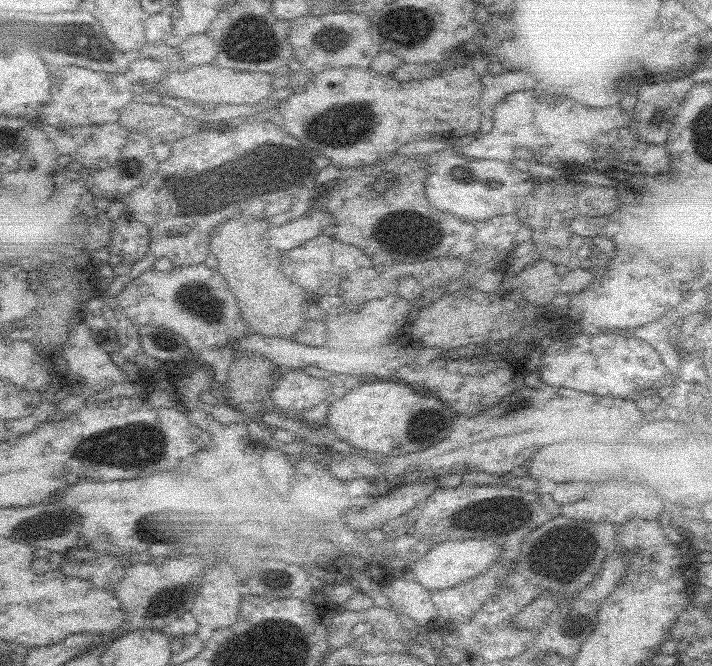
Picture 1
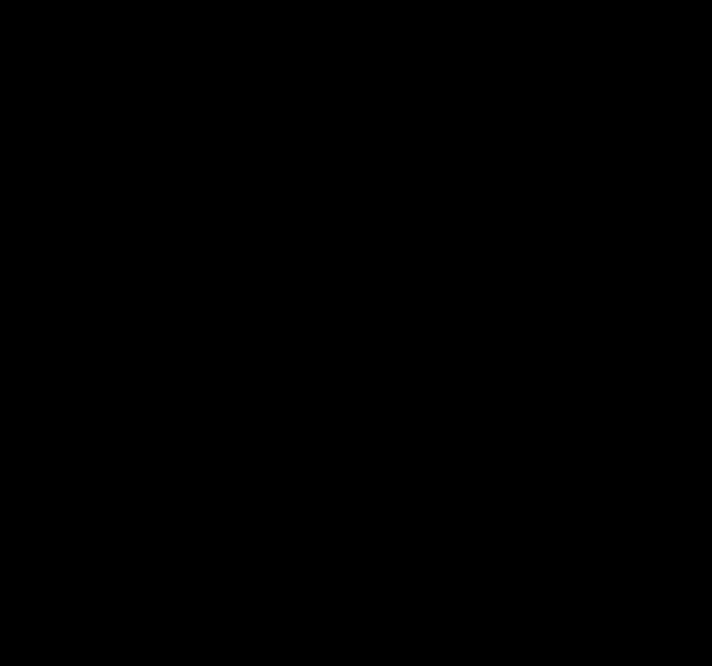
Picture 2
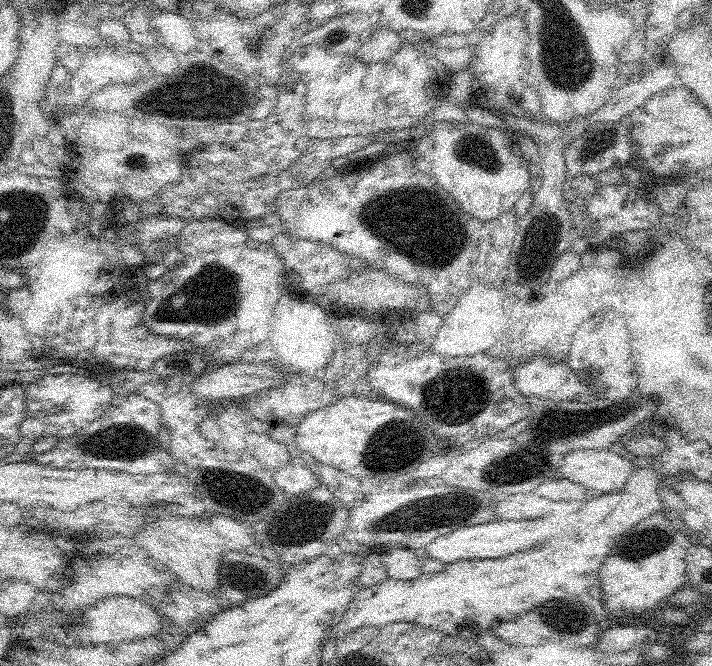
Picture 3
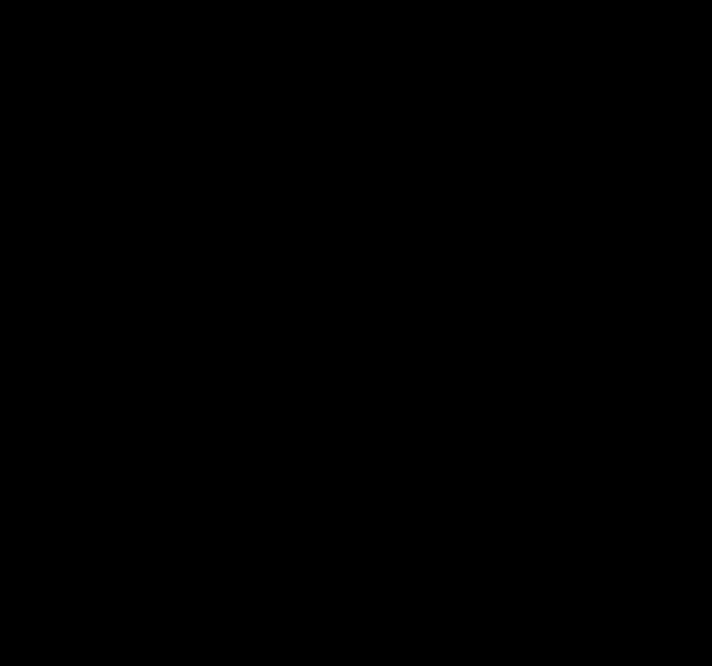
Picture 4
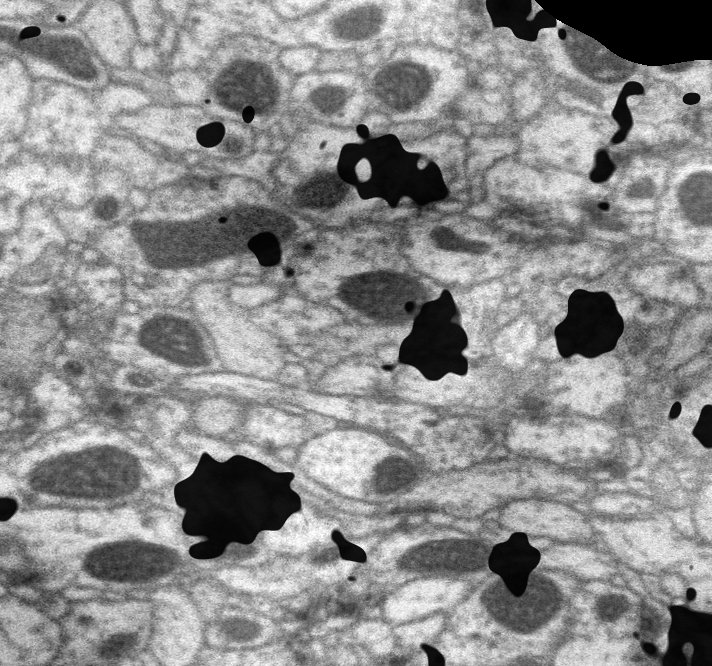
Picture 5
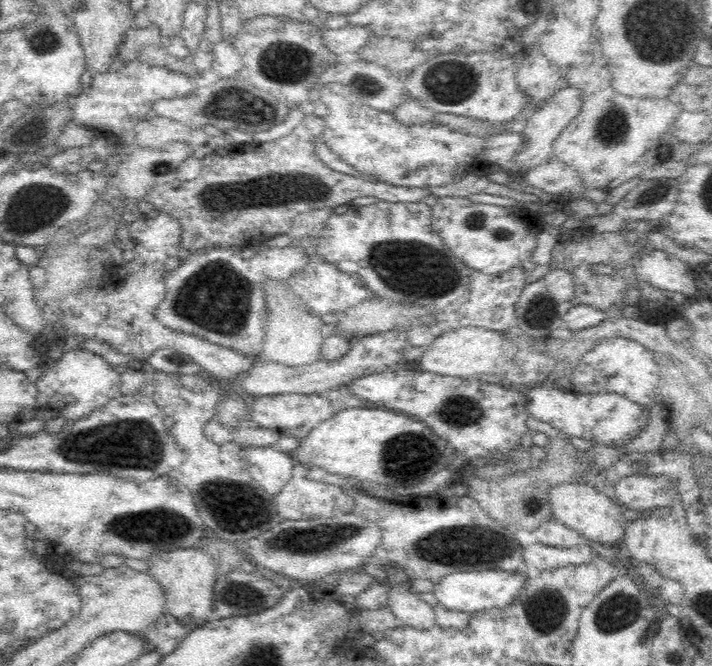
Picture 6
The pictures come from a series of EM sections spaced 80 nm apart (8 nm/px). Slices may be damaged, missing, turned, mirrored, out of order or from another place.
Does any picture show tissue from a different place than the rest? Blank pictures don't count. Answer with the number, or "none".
none

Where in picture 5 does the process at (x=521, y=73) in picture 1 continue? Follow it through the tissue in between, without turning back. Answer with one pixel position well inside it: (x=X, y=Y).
(x=482, y=152)

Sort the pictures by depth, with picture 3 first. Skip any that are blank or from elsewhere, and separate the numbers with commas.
3, 6, 5, 1

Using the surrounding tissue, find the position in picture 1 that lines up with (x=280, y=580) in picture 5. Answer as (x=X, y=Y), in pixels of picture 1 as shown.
(x=306, y=532)

